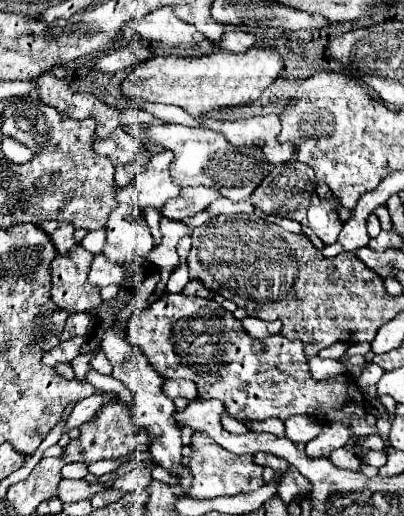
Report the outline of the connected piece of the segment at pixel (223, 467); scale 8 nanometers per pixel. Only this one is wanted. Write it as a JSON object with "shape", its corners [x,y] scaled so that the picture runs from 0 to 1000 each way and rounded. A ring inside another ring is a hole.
{"shape":[[[480,839],[475,843],[475,878],[470,878],[470,921],[475,921],[475,944],[470,963],[475,967],[530,967],[550,959],[589,959],[609,948],[639,948],[653,940],[649,905],[629,897],[624,882],[579,882],[540,866],[515,843]]]}

